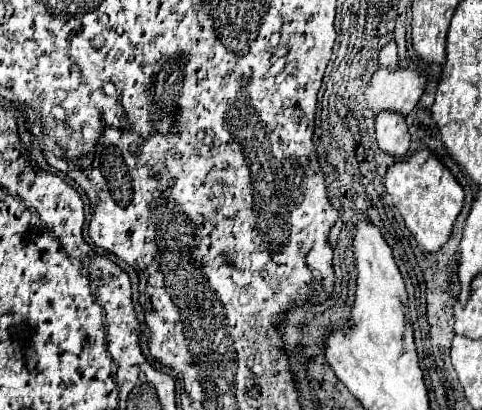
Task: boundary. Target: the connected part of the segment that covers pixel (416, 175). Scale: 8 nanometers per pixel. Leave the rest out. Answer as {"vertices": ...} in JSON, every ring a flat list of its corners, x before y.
{"vertices":[[421,150,393,164,383,178,383,184,417,244,425,252,439,252,449,242,457,216,463,208,463,188,457,184,453,174,437,160,433,152]]}

